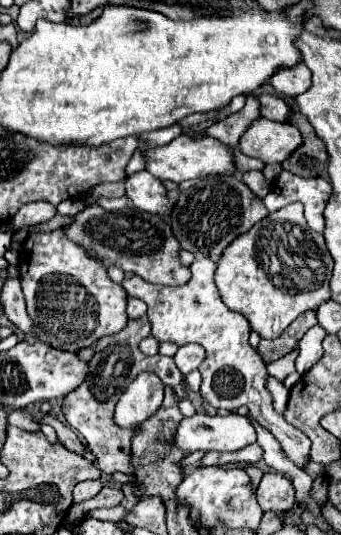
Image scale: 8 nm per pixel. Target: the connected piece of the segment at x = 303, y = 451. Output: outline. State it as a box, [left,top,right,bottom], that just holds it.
[121,256,311,468]

